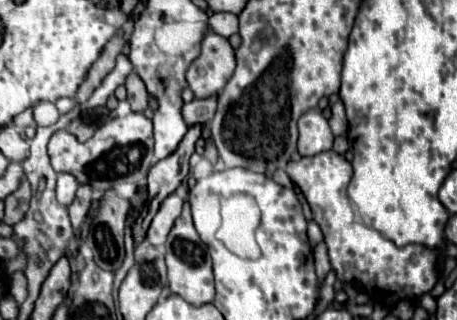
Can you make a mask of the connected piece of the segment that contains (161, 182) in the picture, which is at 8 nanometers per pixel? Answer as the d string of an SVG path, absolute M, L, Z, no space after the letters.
M201 124L191 126L189 132L185 134L185 138L179 142L177 150L173 154L169 154L167 158L159 160L149 170L149 200L133 228L137 242L141 242L145 238L149 222L155 216L155 212L159 210L159 204L187 180L189 158L195 150L195 142L201 138L201 130L203 130Z

